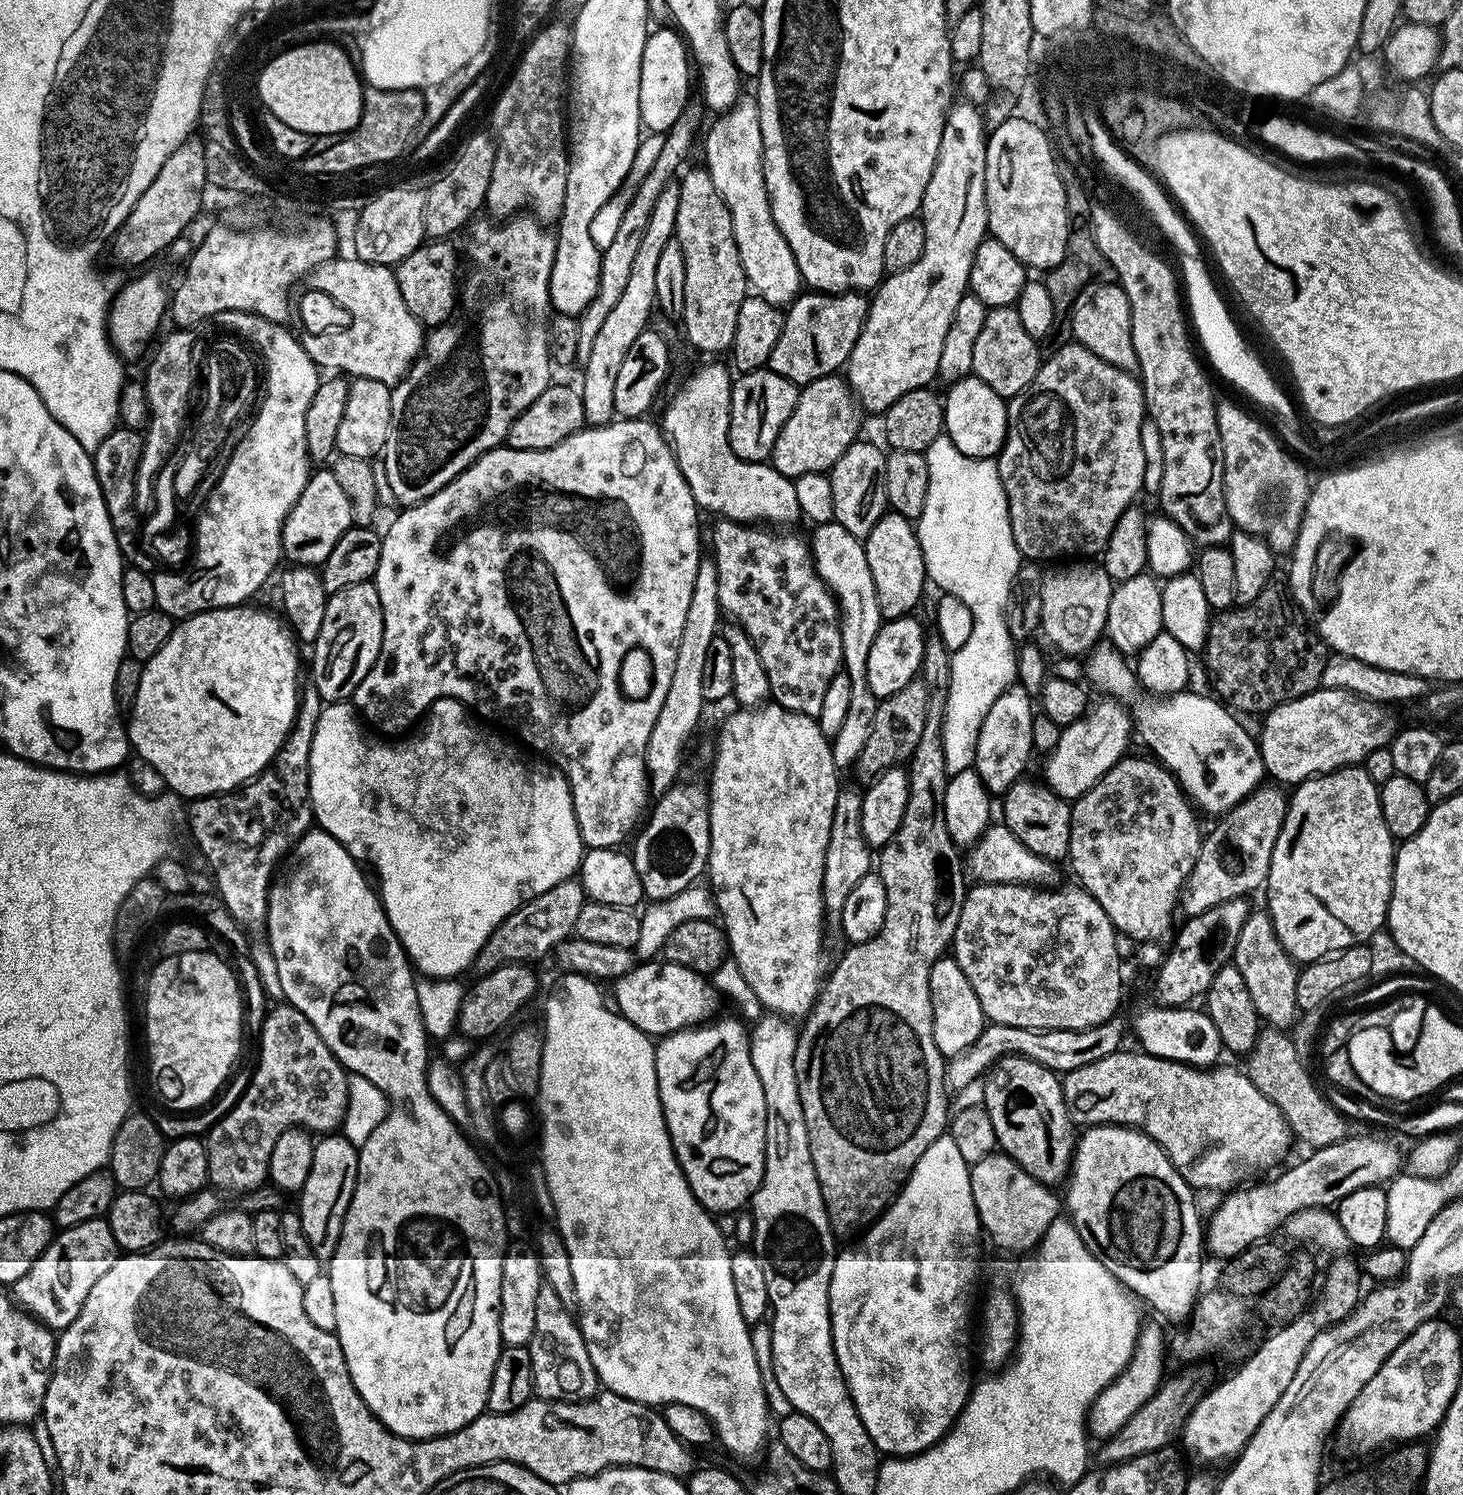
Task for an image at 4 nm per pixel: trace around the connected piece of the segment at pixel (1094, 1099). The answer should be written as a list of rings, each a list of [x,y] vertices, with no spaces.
[[[1121,1050],[1098,1062],[1090,1062],[1090,1066],[1063,1073],[1064,1101],[1073,1124],[1122,1124],[1126,1128],[1136,1128],[1146,1133],[1168,1155],[1178,1174],[1182,1174],[1193,1190],[1228,1190],[1263,1168],[1275,1169],[1285,1163],[1284,1155],[1294,1143],[1291,1127],[1282,1110],[1270,1102],[1270,1098],[1266,1098],[1258,1086],[1254,1086],[1247,1071],[1240,1069],[1239,1072],[1236,1068],[1221,1066],[1194,1068],[1191,1064],[1149,1056],[1143,1050],[1135,1051]]]

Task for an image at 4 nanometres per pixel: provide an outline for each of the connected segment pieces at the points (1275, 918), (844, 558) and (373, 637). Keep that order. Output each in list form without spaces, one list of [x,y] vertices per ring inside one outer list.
[[[1364,766],[1340,768],[1338,771],[1328,772],[1324,776],[1312,776],[1291,789],[1288,813],[1282,822],[1282,830],[1278,834],[1278,842],[1274,842],[1274,854],[1270,858],[1270,866],[1268,867],[1268,878],[1266,881],[1268,905],[1266,905],[1266,911],[1268,917],[1274,922],[1274,930],[1278,934],[1278,942],[1282,942],[1286,954],[1292,957],[1297,965],[1313,964],[1313,962],[1320,960],[1323,956],[1330,956],[1341,952],[1344,948],[1371,941],[1371,936],[1379,928],[1381,931],[1385,927],[1388,918],[1388,903],[1392,893],[1392,875],[1396,865],[1397,845],[1392,839],[1390,830],[1386,830],[1386,818],[1382,818],[1380,790],[1377,781],[1372,781],[1372,776],[1366,769],[1367,767]]]
[[[818,524],[811,529],[810,547],[812,562],[816,565],[825,586],[836,597],[840,633],[842,634],[842,670],[850,678],[850,703],[846,710],[846,719],[842,730],[831,737],[832,757],[837,769],[851,769],[870,739],[870,730],[874,730],[874,714],[878,714],[880,700],[870,690],[866,676],[866,658],[870,658],[870,646],[878,638],[882,623],[878,594],[874,590],[874,578],[870,574],[870,562],[866,562],[866,550],[861,537],[850,534],[840,524]]]
[[[375,583],[346,586],[346,590],[329,595],[326,618],[322,618],[322,630],[311,649],[312,684],[321,696],[321,701],[338,704],[354,694],[378,658],[383,633],[384,611],[382,602],[378,602]]]

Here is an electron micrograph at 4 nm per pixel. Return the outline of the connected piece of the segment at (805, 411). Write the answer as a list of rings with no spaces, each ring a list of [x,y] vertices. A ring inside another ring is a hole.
[[[843,375],[823,376],[814,382],[803,385],[799,389],[794,410],[790,414],[790,418],[786,418],[772,447],[770,457],[772,467],[779,470],[783,476],[793,478],[811,472],[827,473],[836,465],[838,458],[842,458],[842,454],[846,454],[850,445],[857,443],[859,436],[856,435],[860,432],[860,416],[862,417],[862,409],[857,401],[856,393],[852,391],[852,387],[848,385],[848,381]]]

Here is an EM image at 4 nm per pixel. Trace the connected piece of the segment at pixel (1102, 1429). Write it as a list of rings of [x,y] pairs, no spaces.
[[[1145,1321],[1141,1325],[1132,1360],[1120,1372],[1118,1378],[1096,1396],[1095,1402],[1092,1403],[1091,1410],[1088,1412],[1088,1428],[1095,1439],[1098,1437],[1098,1440],[1105,1440],[1116,1434],[1157,1392],[1165,1379],[1166,1336],[1163,1328],[1158,1324],[1160,1322],[1153,1321]]]

